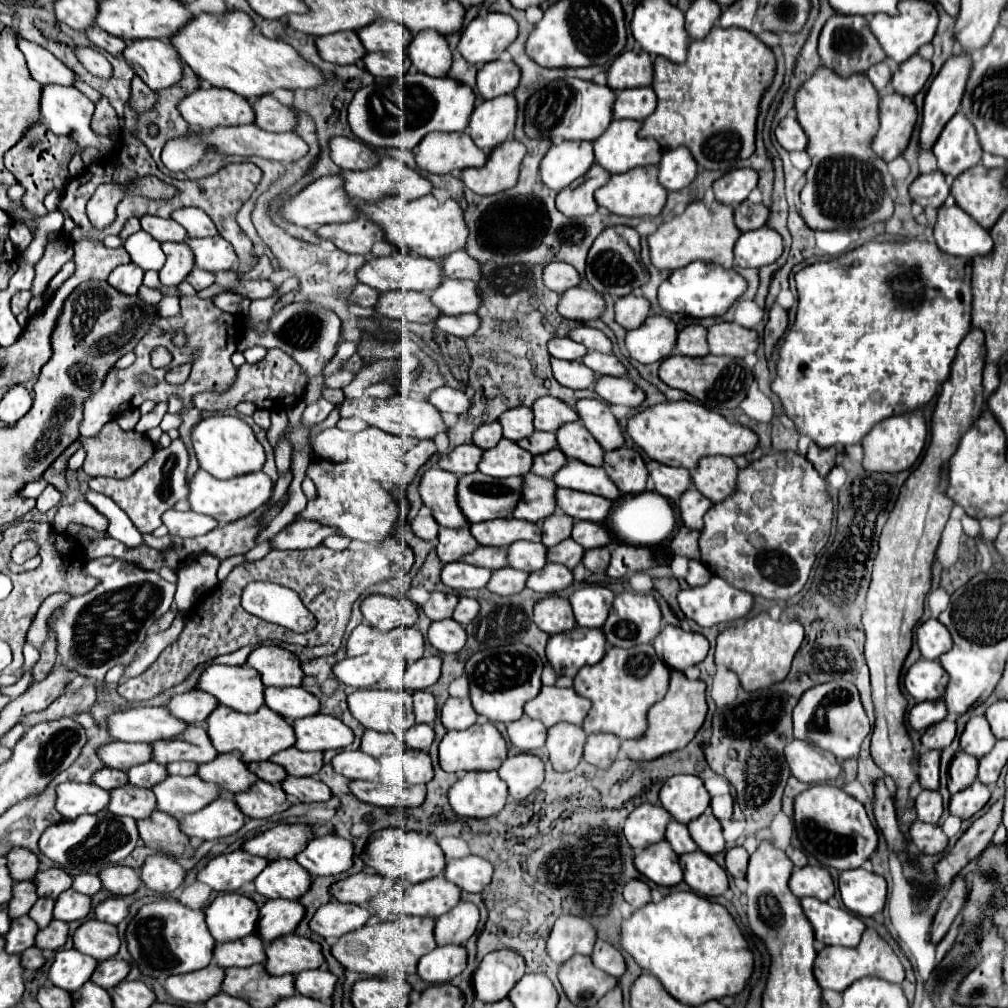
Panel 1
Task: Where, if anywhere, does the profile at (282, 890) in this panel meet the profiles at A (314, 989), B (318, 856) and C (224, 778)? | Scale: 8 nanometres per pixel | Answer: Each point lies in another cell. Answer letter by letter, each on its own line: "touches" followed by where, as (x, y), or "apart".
A: apart
B: touches (303, 868)
C: apart

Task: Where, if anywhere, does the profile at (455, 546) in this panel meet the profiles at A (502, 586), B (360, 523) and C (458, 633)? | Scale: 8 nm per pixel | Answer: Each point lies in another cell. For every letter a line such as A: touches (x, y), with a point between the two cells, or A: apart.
A: apart
B: apart
C: apart

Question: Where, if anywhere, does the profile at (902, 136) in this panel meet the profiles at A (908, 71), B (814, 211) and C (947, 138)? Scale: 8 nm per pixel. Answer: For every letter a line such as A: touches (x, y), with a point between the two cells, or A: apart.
A: touches (901, 95)
B: touches (876, 132)
C: apart

